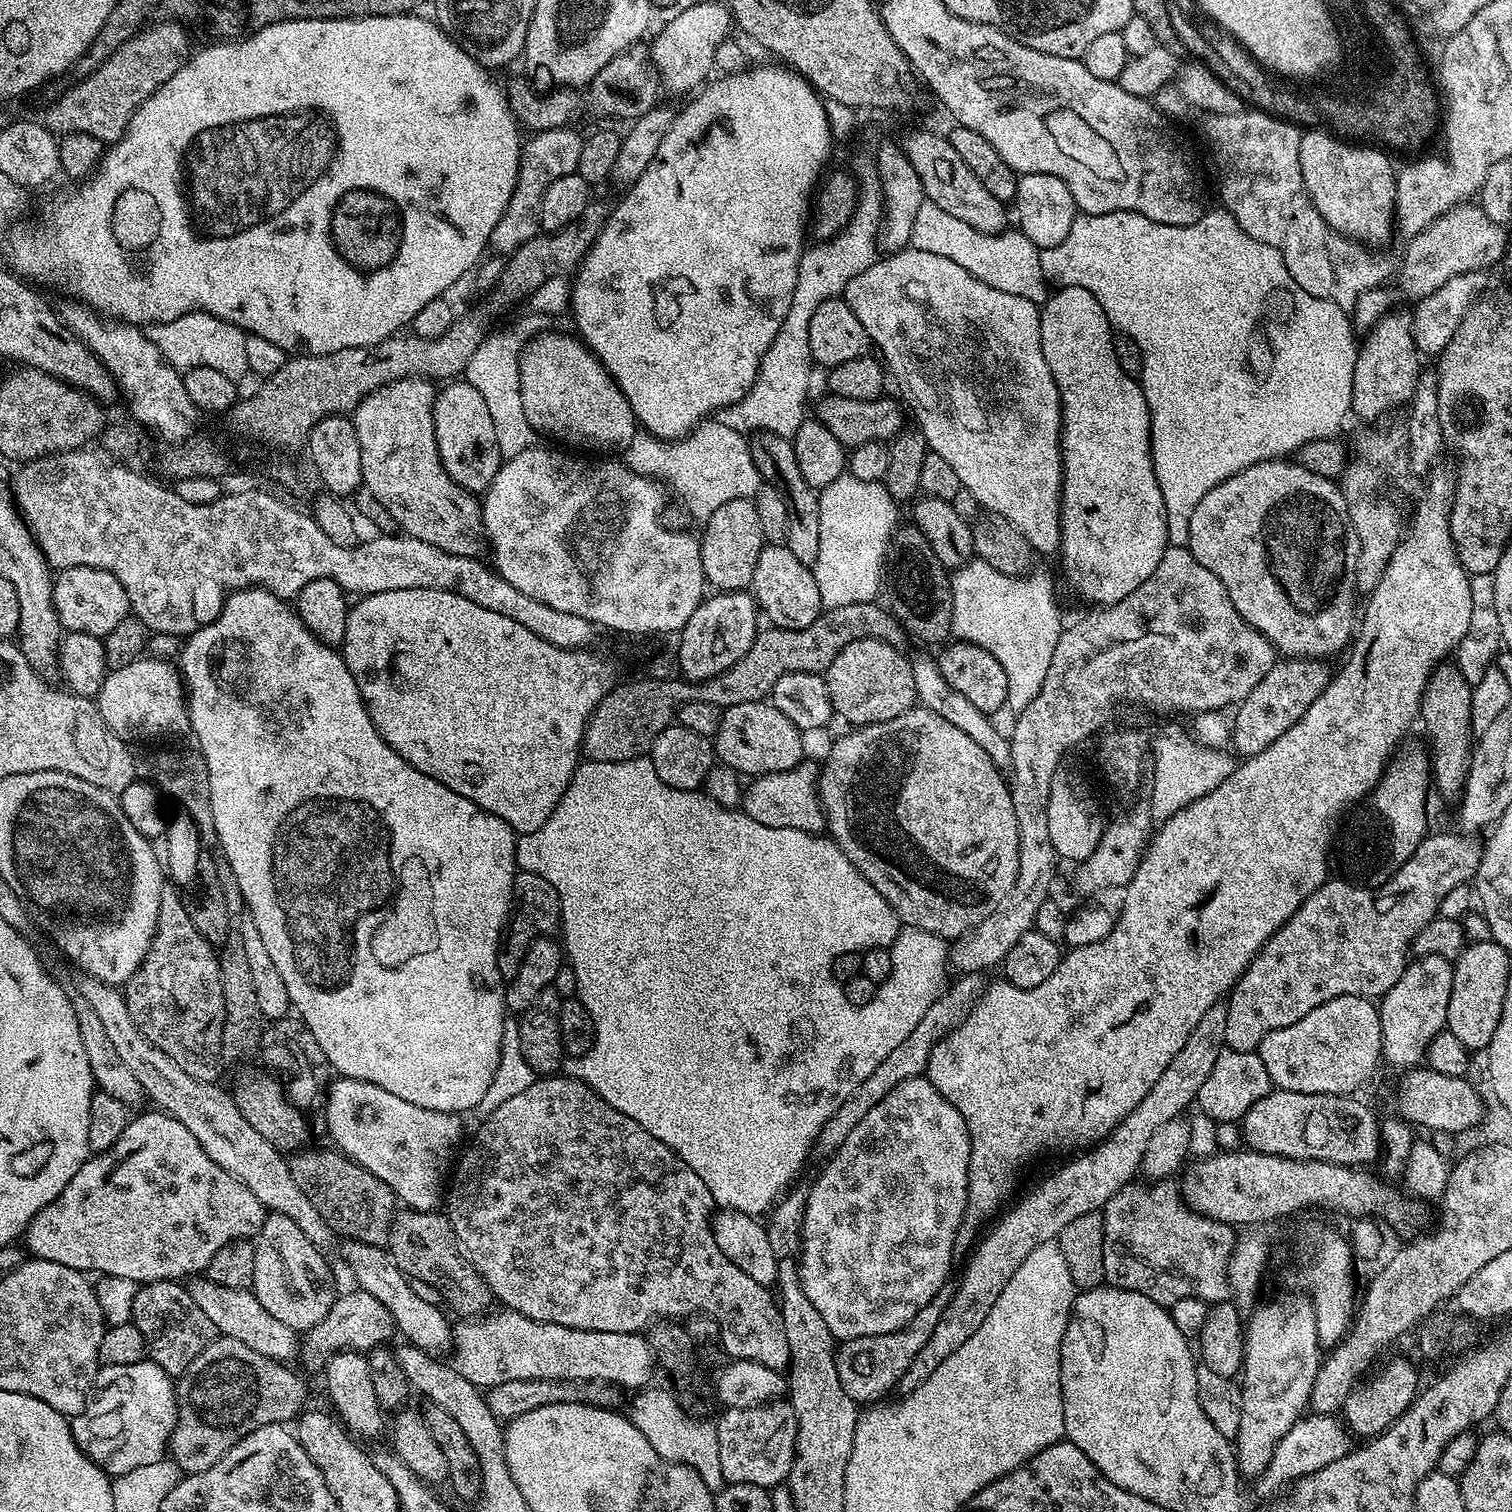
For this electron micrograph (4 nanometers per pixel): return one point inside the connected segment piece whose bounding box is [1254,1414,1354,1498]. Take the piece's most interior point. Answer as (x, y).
(1314, 1441)

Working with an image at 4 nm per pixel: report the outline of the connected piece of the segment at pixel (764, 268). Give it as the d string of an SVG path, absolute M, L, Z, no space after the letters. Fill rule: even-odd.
M752 66L742 72L721 75L719 77L721 80L713 79L707 86L701 87L698 94L693 95L691 99L687 101L689 104L686 105L684 109L681 107L679 111L677 111L674 122L670 126L670 131L667 132L666 138L662 138L662 146L658 146L658 154L654 154L654 162L650 162L650 166L646 166L646 170L642 170L642 174L639 178L625 191L628 193L621 198L620 205L618 205L617 208L613 207L611 211L609 211L608 218L604 221L604 229L598 234L596 241L593 242L592 249L584 255L584 260L580 263L579 268L576 269L574 279L570 284L570 316L576 319L577 330L575 329L575 331L578 333L579 339L584 341L584 345L599 358L606 371L616 379L616 385L622 390L622 394L626 394L626 402L633 408L637 425L639 425L643 431L649 432L650 435L657 436L659 440L670 441L684 439L685 436L695 432L696 427L700 425L701 422L709 419L709 417L719 411L720 408L728 407L731 403L738 402L747 394L752 383L756 381L756 375L758 374L760 363L766 354L766 350L774 342L774 338L778 334L778 330L782 326L782 322L786 318L786 314L792 305L794 282L798 278L798 262L800 261L800 255L804 253L806 247L804 228L806 232L806 225L810 220L810 205L813 203L814 193L817 191L821 179L825 175L826 167L824 168L824 163L832 156L834 137L832 127L828 121L828 109L820 93L817 92L799 72L789 70L784 66L776 67L780 68L755 68L755 66Z

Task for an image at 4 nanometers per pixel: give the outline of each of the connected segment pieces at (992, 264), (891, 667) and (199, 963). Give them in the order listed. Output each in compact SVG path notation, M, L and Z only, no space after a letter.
M925 202L914 218L911 247L926 250L926 254L950 258L950 262L958 262L962 270L994 286L994 290L1018 294L1018 298L1026 298L1037 306L1043 305L1050 295L1050 285L1042 274L1040 249L1019 230L1005 230L995 234L979 232L974 230L974 226L966 226L966 222L946 214L946 210L938 210L938 206Z
M866 638L858 642L850 642L834 662L830 662L826 679L830 690L832 711L837 717L849 720L849 725L877 724L886 722L890 718L898 718L906 710L910 710L917 703L914 674L912 673L912 660L904 657L905 653L899 648L890 646L884 640Z
M165 882L162 886L162 902L158 902L158 922L152 944L140 969L123 985L122 991L126 1006L130 1006L134 1026L138 1026L158 1050L174 1058L178 1066L197 1070L218 1064L226 1022L220 958L217 949L202 938L194 922L190 922L188 904L175 883Z

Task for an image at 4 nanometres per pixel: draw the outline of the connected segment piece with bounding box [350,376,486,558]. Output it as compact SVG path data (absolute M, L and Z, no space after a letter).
M407 376L374 390L374 394L367 396L351 413L350 419L358 434L358 446L362 450L362 484L374 494L383 511L388 516L392 515L401 533L430 542L430 546L438 546L438 550L476 558L486 548L482 504L473 493L452 481L438 454L436 423L432 417L437 391L433 381L422 376Z

